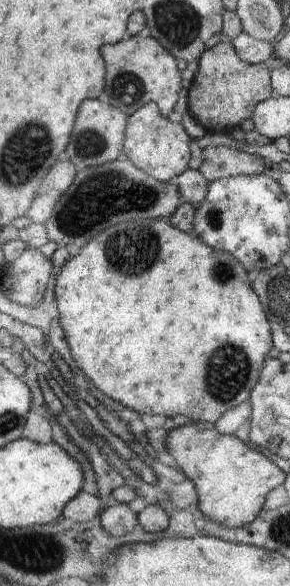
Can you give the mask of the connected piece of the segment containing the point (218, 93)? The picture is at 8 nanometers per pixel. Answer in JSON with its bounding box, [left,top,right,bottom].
[186,43,270,133]

